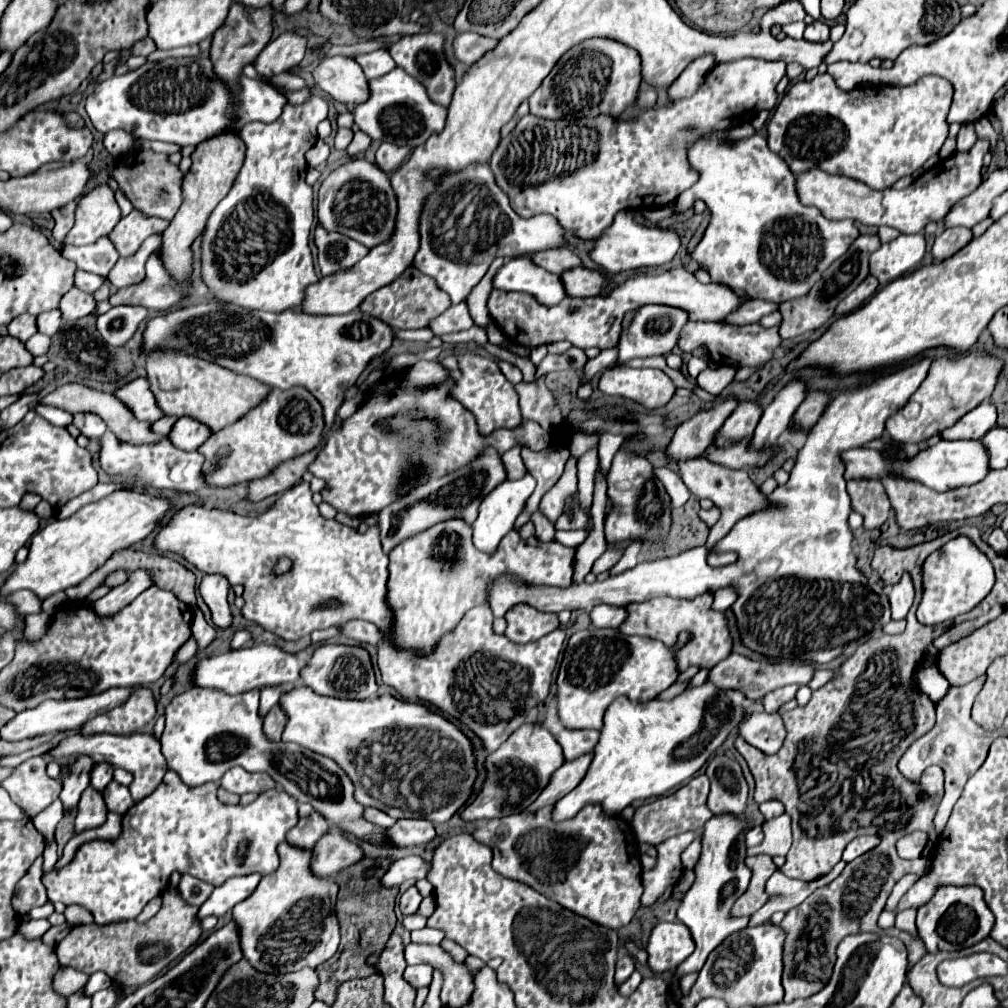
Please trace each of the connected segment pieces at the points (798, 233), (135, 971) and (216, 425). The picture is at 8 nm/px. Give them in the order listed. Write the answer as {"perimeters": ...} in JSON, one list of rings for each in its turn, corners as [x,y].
{"perimeters":[[[[717,132],[711,138],[699,138],[689,150],[689,162],[701,172],[695,186],[683,191],[673,203],[675,212],[683,212],[697,200],[703,200],[711,212],[709,226],[693,252],[691,260],[701,264],[713,282],[727,282],[731,288],[745,290],[749,298],[761,298],[771,302],[787,302],[805,296],[821,274],[847,252],[851,242],[859,236],[859,230],[851,220],[827,220],[817,208],[803,206],[795,186],[795,174],[787,168],[783,158],[767,148],[767,140],[759,134],[743,138],[735,144],[723,144],[725,132]]],[[[167,888],[161,898],[161,910],[147,922],[121,920],[111,924],[93,922],[75,926],[69,936],[65,936],[55,948],[59,964],[71,966],[85,974],[103,970],[125,990],[153,980],[157,974],[161,974],[161,970],[173,964],[179,954],[191,948],[201,936],[201,926],[199,922],[195,922],[195,910],[199,908],[183,902],[175,888]]],[[[165,350],[147,354],[147,378],[163,414],[175,418],[195,418],[209,426],[211,432],[219,432],[221,428],[243,418],[251,408],[259,406],[271,390],[263,382],[233,374],[231,370],[223,370],[213,362],[203,362],[199,358],[187,358],[183,354],[171,354]]]]}

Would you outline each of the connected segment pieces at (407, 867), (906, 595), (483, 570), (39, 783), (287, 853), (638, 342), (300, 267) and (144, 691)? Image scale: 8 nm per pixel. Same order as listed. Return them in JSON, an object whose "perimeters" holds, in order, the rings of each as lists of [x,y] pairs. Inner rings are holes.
{"perimeters":[[[[407,856],[407,858],[401,858],[401,860],[395,860],[389,870],[383,874],[381,878],[381,884],[385,888],[393,888],[393,886],[399,886],[403,884],[405,880],[419,880],[419,878],[425,878],[429,870],[429,862],[425,862],[421,856]]],[[[909,572],[903,574],[903,578],[889,590],[889,598],[891,598],[891,612],[893,612],[893,620],[901,620],[907,616],[913,598],[915,598],[915,588],[911,582]]],[[[463,520],[441,522],[427,528],[423,534],[401,542],[389,554],[389,582],[387,582],[387,606],[391,610],[393,622],[389,630],[389,640],[403,652],[415,652],[417,656],[431,656],[439,644],[439,640],[451,632],[463,614],[477,604],[487,604],[487,588],[499,576],[513,576],[519,578],[527,586],[571,586],[573,572],[575,572],[575,552],[577,548],[569,548],[553,542],[541,542],[539,538],[523,540],[515,530],[503,538],[499,550],[487,558],[481,550],[475,548],[471,540],[471,526]]],[[[35,756],[13,768],[11,776],[7,776],[1,786],[9,792],[11,800],[19,804],[27,814],[35,816],[45,810],[51,802],[57,800],[61,792],[61,782],[53,780],[45,772],[45,758]]],[[[283,842],[277,854],[281,860],[279,868],[271,876],[263,876],[255,892],[233,910],[243,958],[263,974],[291,974],[303,968],[317,968],[339,946],[339,924],[335,918],[337,884],[311,874],[311,852],[295,850]]],[[[647,304],[639,308],[627,332],[623,332],[619,340],[619,364],[625,364],[633,358],[649,358],[649,356],[665,356],[679,346],[679,336],[683,326],[689,322],[687,310],[663,304]]],[[[313,96],[301,106],[287,104],[283,114],[271,122],[249,122],[241,128],[241,138],[247,144],[245,164],[231,192],[213,210],[203,236],[203,278],[221,300],[235,302],[251,310],[281,312],[301,306],[307,286],[319,278],[313,266],[309,248],[309,230],[313,224],[313,188],[305,182],[307,160],[305,152],[317,142],[317,124],[327,118],[327,102]]],[[[139,686],[133,690],[133,694],[123,702],[121,706],[115,706],[113,710],[89,720],[83,724],[81,734],[93,734],[93,732],[109,732],[109,734],[135,734],[141,732],[147,722],[155,718],[157,702],[147,686]]]]}

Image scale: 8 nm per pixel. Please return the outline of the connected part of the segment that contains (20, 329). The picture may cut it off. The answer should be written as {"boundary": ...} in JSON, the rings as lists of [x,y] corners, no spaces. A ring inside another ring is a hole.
{"boundary":[[[21,314],[19,318],[13,318],[13,320],[7,324],[7,330],[9,330],[9,336],[19,338],[21,342],[27,342],[27,340],[37,332],[35,316],[31,316],[31,314]]]}

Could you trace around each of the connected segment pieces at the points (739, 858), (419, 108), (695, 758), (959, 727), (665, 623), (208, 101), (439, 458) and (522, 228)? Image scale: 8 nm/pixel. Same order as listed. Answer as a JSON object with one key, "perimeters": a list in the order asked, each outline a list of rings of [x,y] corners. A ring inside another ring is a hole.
{"perimeters":[[[[717,814],[713,816],[703,830],[703,854],[699,858],[699,866],[695,866],[695,882],[681,900],[681,906],[677,910],[677,918],[685,922],[691,930],[693,942],[695,942],[695,952],[679,964],[679,968],[673,974],[671,988],[677,990],[679,980],[685,974],[699,972],[707,960],[707,956],[729,936],[747,926],[747,918],[735,918],[731,916],[731,908],[739,894],[747,890],[751,870],[745,864],[747,858],[747,846],[745,846],[745,834],[751,830],[753,820],[737,814]],[[733,888],[731,896],[723,898],[723,890]]],[[[393,68],[385,76],[369,80],[369,98],[355,106],[355,124],[373,140],[385,140],[397,146],[419,146],[431,132],[439,132],[445,126],[447,108],[433,104],[425,88],[415,82],[403,68]]],[[[709,682],[685,690],[671,702],[651,700],[647,704],[633,704],[627,698],[617,698],[603,716],[603,728],[601,738],[593,750],[591,764],[587,768],[585,778],[579,782],[575,790],[571,790],[567,796],[563,796],[551,812],[551,818],[555,822],[563,822],[569,818],[575,818],[587,804],[599,804],[603,814],[615,816],[621,814],[623,808],[633,804],[635,800],[647,800],[651,796],[663,796],[669,790],[677,788],[681,782],[689,780],[709,758],[711,754],[725,742],[731,730],[737,728],[737,724],[743,720],[743,694],[739,692],[719,692]]],[[[979,676],[965,686],[949,686],[947,694],[935,706],[937,724],[933,726],[933,730],[929,730],[925,736],[915,740],[915,744],[911,744],[911,748],[899,760],[899,771],[911,782],[917,782],[921,778],[922,772],[925,770],[923,764],[937,764],[943,768],[943,772],[945,772],[945,796],[941,800],[939,812],[935,816],[937,832],[943,832],[943,826],[947,824],[949,814],[951,814],[955,802],[959,800],[959,796],[963,792],[965,782],[981,768],[981,764],[987,758],[987,750],[989,750],[991,742],[997,738],[995,732],[987,732],[971,720],[971,706],[975,702],[975,696],[983,688],[983,684],[985,684],[985,676]]],[[[713,593],[695,597],[691,602],[679,602],[679,600],[671,600],[671,597],[661,597],[657,600],[647,600],[647,602],[633,602],[627,604],[627,620],[619,626],[619,630],[623,634],[637,634],[637,636],[647,636],[653,640],[663,642],[667,648],[677,646],[677,636],[683,632],[691,632],[691,638],[685,646],[681,646],[679,650],[673,650],[675,656],[675,664],[679,672],[685,672],[689,666],[699,666],[699,668],[713,668],[717,662],[721,662],[723,658],[729,656],[731,652],[731,636],[727,630],[727,620],[723,616],[723,612],[715,612],[711,610],[713,603]]],[[[201,54],[195,58],[167,58],[155,64],[147,62],[139,70],[111,76],[87,96],[87,114],[103,134],[125,130],[143,140],[197,146],[209,136],[229,130],[225,126],[231,116],[231,98],[219,78],[215,78],[209,56]]],[[[419,360],[413,366],[405,368],[401,374],[391,374],[377,384],[373,384],[363,398],[363,404],[357,408],[357,412],[343,420],[341,430],[329,432],[325,446],[319,450],[317,458],[311,462],[309,470],[317,476],[327,480],[323,494],[323,500],[331,504],[337,512],[363,518],[377,514],[383,510],[383,506],[389,506],[399,498],[403,492],[401,486],[409,482],[411,478],[421,478],[425,482],[433,478],[441,478],[443,474],[451,474],[459,470],[465,464],[471,464],[477,460],[485,448],[495,448],[499,454],[508,451],[513,444],[521,444],[538,452],[550,445],[550,434],[543,430],[539,424],[533,421],[523,421],[523,426],[517,430],[495,430],[489,436],[481,436],[477,430],[475,416],[451,396],[451,388],[455,386],[455,380],[451,380],[449,370],[438,361]],[[365,440],[371,442],[373,452],[367,452]]],[[[469,166],[459,174],[447,174],[439,184],[439,190],[427,198],[427,206],[421,214],[421,248],[415,254],[413,266],[423,274],[437,280],[439,288],[447,290],[451,302],[461,302],[467,298],[471,288],[483,278],[487,268],[495,258],[517,258],[523,254],[535,254],[543,250],[555,250],[569,246],[565,238],[565,228],[551,214],[537,214],[533,218],[521,218],[509,204],[507,194],[495,184],[489,166]]]]}

